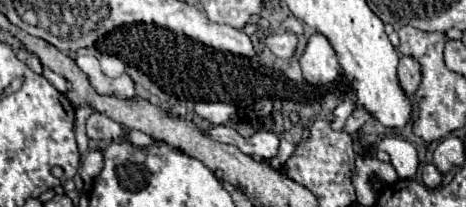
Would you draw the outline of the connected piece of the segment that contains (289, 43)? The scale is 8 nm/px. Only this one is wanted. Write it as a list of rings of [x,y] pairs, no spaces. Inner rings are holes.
[[[274,33],[274,35],[262,37],[260,43],[264,47],[268,47],[274,55],[290,59],[294,49],[296,49],[296,35],[294,33]]]

